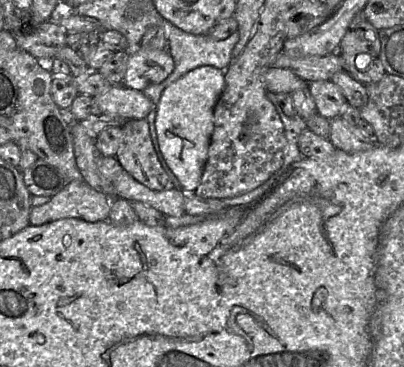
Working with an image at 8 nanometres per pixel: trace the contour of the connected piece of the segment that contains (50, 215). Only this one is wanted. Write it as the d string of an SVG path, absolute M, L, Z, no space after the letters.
M74 180L43 205L31 208L29 224L42 225L63 218L87 222L107 220L110 197L92 188L84 180Z

